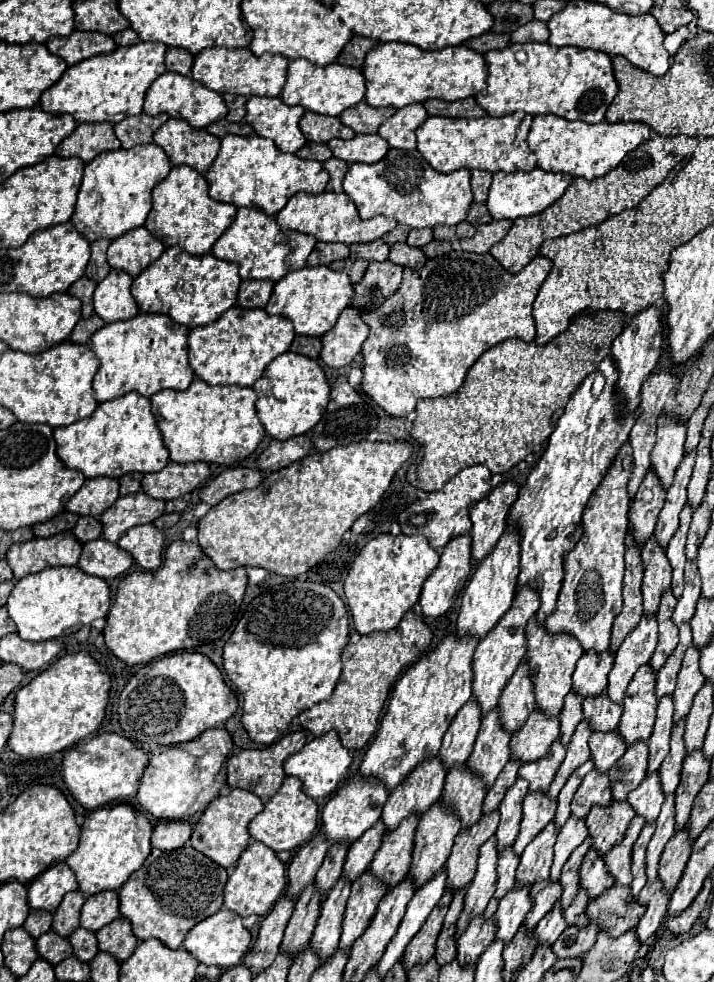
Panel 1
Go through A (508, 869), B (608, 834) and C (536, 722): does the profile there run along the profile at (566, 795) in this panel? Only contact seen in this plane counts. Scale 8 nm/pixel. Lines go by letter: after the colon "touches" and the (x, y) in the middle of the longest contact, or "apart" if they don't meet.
A: apart
B: apart
C: apart

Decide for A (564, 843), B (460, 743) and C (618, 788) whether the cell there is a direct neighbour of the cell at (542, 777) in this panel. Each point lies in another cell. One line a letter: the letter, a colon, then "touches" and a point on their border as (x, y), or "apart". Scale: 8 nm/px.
A: apart
B: apart
C: apart

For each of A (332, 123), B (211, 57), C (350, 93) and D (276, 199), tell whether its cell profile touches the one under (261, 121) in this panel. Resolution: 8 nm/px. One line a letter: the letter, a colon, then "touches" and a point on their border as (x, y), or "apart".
A: touches (299, 126)
B: touches (263, 96)
C: touches (291, 105)
D: touches (274, 144)

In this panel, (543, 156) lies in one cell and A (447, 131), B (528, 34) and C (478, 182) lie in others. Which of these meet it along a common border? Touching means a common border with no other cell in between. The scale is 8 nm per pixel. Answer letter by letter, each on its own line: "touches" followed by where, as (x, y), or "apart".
A: touches (528, 144)
B: apart
C: apart

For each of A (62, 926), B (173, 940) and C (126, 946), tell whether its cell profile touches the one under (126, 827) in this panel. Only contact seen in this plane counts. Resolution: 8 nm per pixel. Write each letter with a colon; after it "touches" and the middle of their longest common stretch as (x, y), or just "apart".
A: touches (81, 892)
B: touches (135, 870)
C: apart

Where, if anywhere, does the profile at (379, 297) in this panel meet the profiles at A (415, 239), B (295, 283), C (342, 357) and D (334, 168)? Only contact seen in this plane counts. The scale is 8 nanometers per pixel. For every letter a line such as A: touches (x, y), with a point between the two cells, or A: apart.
A: apart
B: touches (353, 295)
C: touches (356, 308)
D: apart

